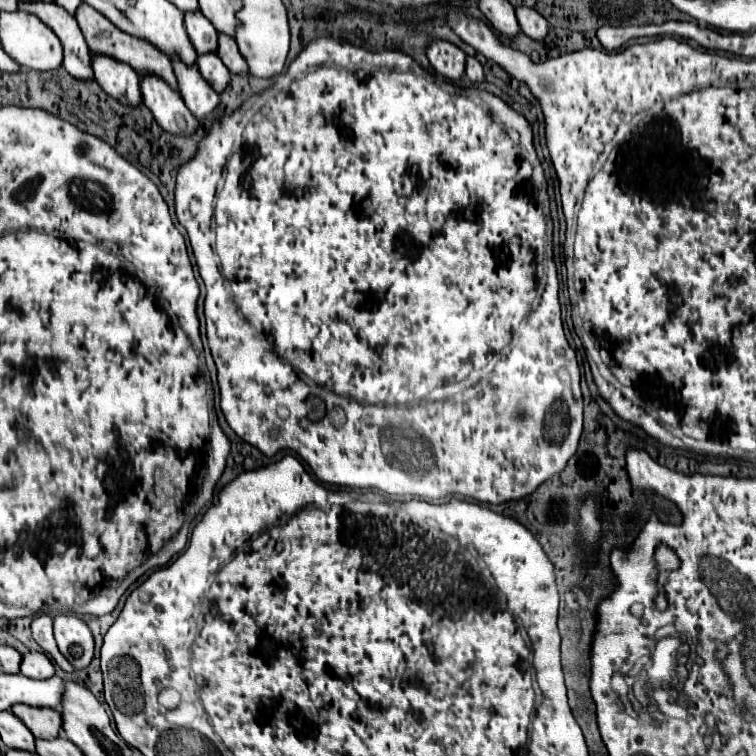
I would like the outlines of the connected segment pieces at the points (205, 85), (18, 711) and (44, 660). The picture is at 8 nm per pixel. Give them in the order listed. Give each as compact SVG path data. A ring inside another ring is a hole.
M173 56L171 60L173 72L181 90L181 96L187 108L195 118L209 114L219 104L219 94L209 86L209 82L201 76L197 64L185 64L181 58Z
M15 704L13 714L25 722L35 738L53 740L61 730L61 714L53 708L33 708L27 704Z
M27 652L27 654L23 654L23 660L21 660L21 674L27 678L41 680L41 678L53 676L55 668L53 668L53 662L49 660L47 654Z

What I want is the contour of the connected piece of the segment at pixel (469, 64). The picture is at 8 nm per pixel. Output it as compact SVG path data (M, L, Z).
M467 56L467 62L465 62L465 76L471 80L471 82L479 82L479 80L483 80L483 66L481 66L481 62L477 60L477 58L473 58L473 56Z

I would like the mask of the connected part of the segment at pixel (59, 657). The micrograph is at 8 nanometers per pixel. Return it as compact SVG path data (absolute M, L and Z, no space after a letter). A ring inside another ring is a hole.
M39 614L33 622L31 622L31 630L33 630L33 638L35 642L49 654L53 656L53 660L65 670L65 672L73 672L73 666L69 664L69 660L59 652L55 638L53 638L53 618L47 614Z

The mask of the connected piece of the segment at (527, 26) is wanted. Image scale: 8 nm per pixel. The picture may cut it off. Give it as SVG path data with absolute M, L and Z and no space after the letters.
M515 6L515 16L517 16L517 22L519 22L521 30L527 36L531 36L535 40L545 38L547 30L549 30L549 24L537 10L527 8L527 6Z

